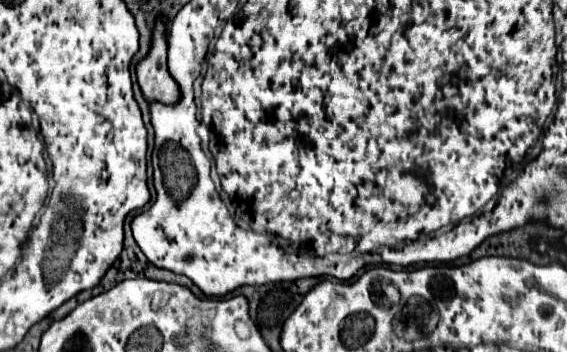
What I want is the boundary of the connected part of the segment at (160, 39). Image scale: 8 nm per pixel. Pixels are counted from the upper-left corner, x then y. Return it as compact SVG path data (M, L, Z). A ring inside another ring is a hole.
M156 17L154 29L152 29L152 47L144 59L136 65L136 75L140 89L144 97L152 103L152 99L160 99L162 103L176 103L180 97L180 91L168 73L166 65L166 29L168 29L168 17Z

